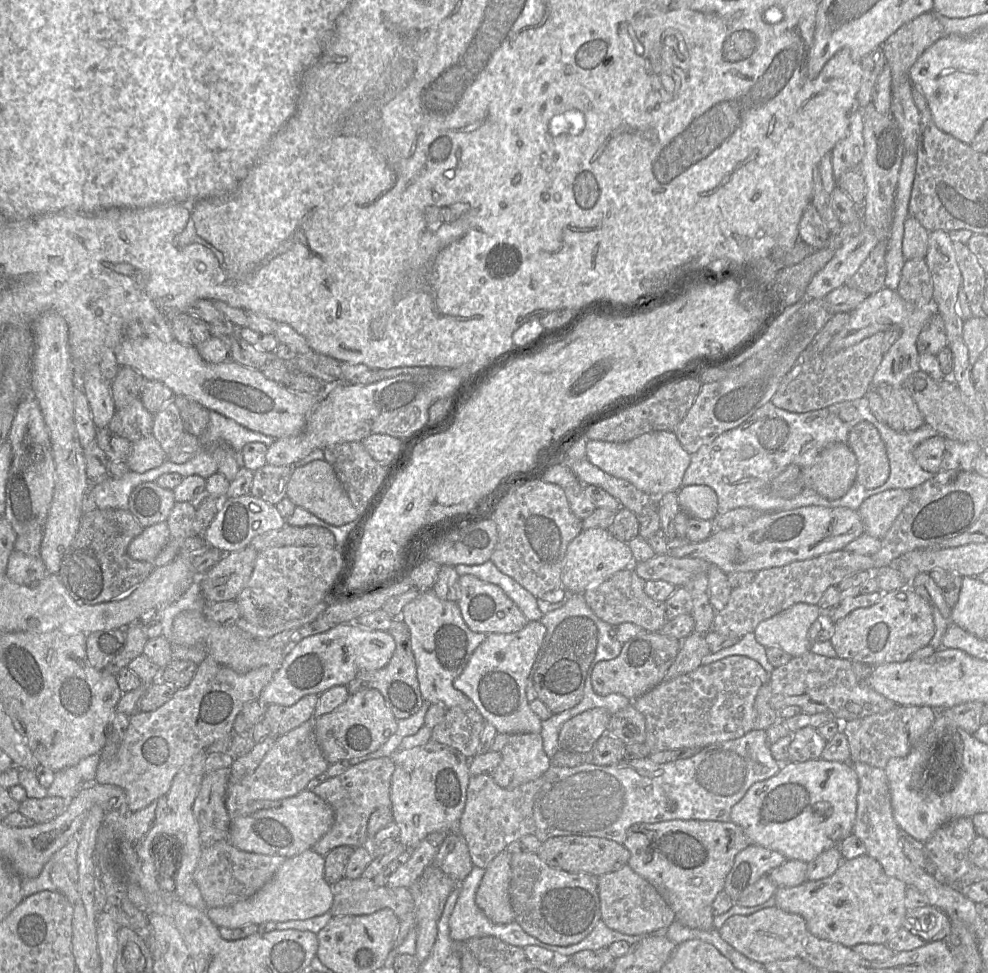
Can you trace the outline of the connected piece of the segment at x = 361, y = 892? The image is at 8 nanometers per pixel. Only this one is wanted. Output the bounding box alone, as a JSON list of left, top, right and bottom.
[331,877,414,918]

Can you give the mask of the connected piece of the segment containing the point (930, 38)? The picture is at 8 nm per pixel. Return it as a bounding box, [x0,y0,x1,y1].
[881,12,946,86]

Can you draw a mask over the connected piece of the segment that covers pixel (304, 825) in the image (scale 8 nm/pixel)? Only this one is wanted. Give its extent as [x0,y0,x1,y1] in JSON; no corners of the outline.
[229,790,334,858]

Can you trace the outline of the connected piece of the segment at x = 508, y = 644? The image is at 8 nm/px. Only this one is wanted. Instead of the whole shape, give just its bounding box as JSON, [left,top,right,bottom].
[453,621,546,734]

